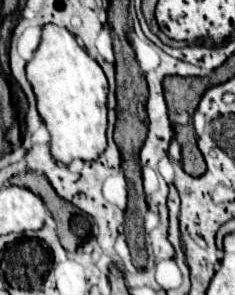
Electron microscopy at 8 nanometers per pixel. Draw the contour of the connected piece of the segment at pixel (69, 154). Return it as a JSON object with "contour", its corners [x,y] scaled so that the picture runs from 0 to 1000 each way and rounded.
{"contour":[[[196,81],[179,142],[111,224],[119,278],[162,332],[162,380],[213,447],[213,508],[230,542],[298,556],[306,542],[409,542],[455,498],[460,271],[426,217],[255,88]]]}

